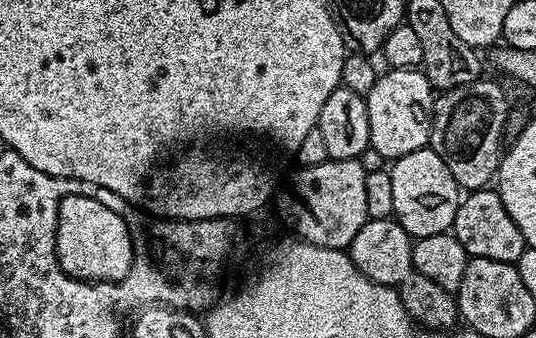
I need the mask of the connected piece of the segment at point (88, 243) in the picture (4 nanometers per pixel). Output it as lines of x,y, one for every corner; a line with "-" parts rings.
63,193
57,203
61,205
61,221
59,221
59,253
61,253
61,269
67,277
81,279
85,277
89,285
117,285
119,277
127,279
127,267
129,267
129,255
131,255
131,231
129,219
119,213
117,209
109,207
107,203
99,201
97,195
89,193

